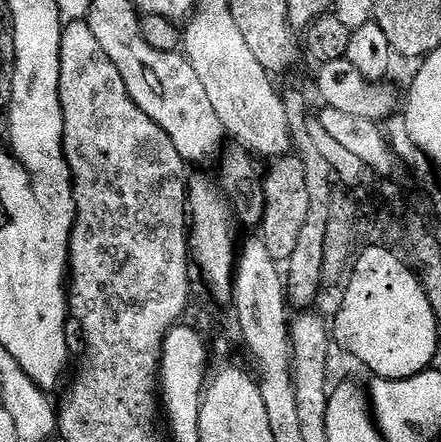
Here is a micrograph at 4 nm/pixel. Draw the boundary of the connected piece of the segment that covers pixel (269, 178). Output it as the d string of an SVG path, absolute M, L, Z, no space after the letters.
M297 154L271 159L269 164L270 169L267 172L265 169L262 180L260 238L274 260L285 262L292 258L292 249L296 247L296 241L300 238L300 229L308 219L308 185L304 175L304 162Z

